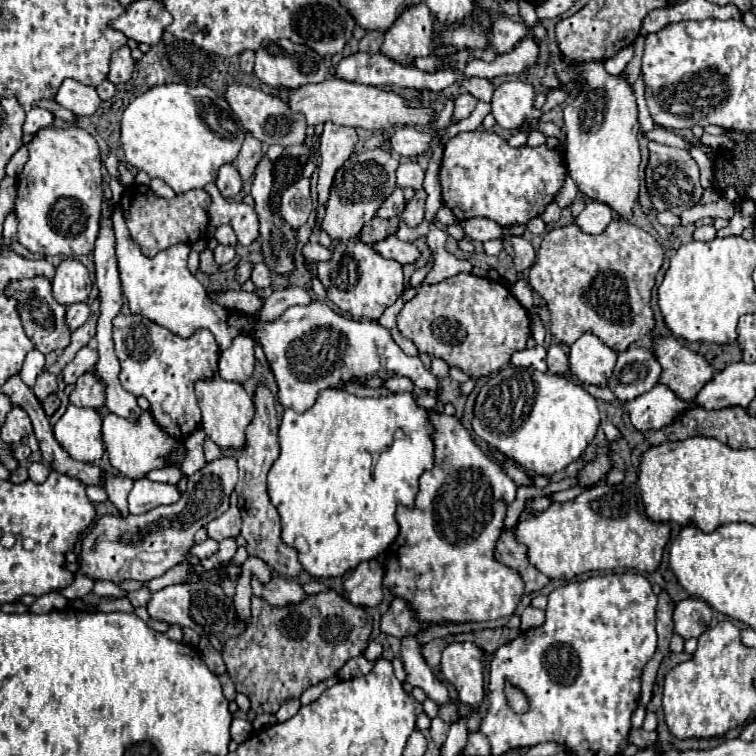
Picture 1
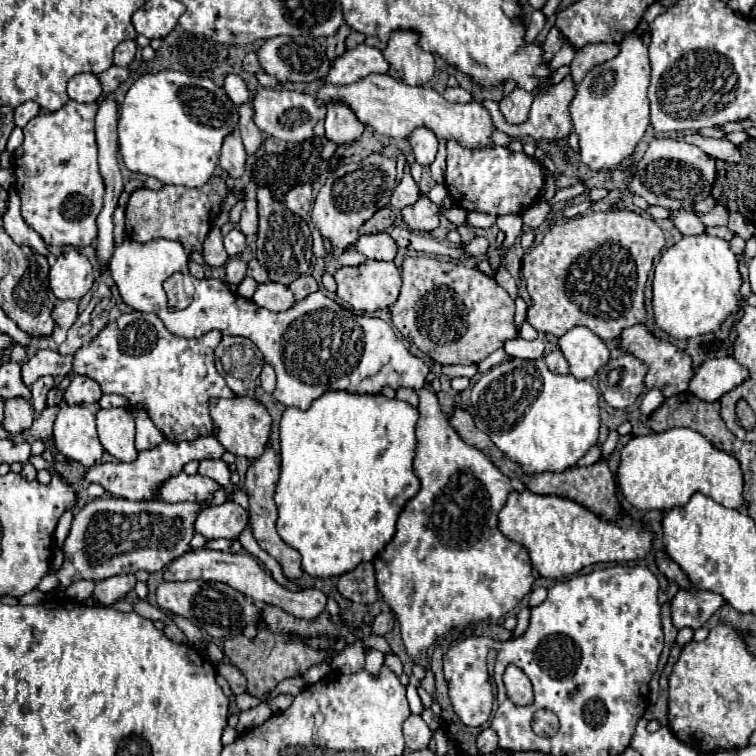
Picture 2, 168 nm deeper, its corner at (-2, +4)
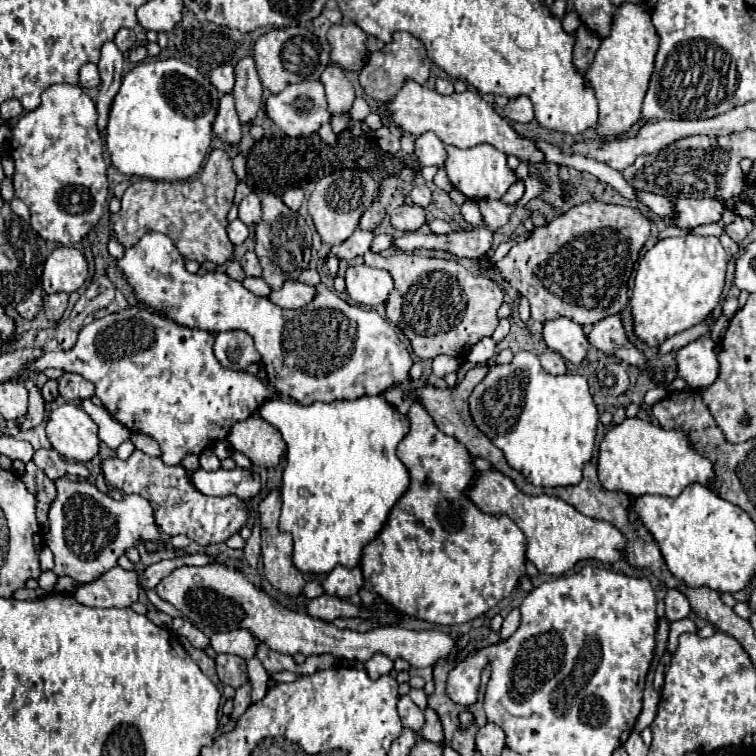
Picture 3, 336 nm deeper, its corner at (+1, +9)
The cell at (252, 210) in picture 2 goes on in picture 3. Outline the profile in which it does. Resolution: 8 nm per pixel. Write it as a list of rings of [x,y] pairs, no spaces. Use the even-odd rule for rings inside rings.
[[[256,193],[246,195],[240,201],[240,211],[238,217],[246,223],[246,225],[256,225],[262,219],[262,207],[260,207],[260,197]]]

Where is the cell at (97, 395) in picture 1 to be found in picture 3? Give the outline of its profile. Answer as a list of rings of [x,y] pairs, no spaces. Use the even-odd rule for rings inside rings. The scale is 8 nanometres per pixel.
[[[64,373],[58,379],[58,389],[66,401],[82,401],[94,395],[94,385],[76,373]]]

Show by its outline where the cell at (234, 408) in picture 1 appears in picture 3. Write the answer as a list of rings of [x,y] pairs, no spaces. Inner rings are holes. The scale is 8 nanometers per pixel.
[[[252,415],[246,421],[234,423],[228,441],[254,465],[266,469],[276,467],[280,463],[280,457],[286,453],[286,443],[280,431],[274,425],[266,423],[260,415]]]

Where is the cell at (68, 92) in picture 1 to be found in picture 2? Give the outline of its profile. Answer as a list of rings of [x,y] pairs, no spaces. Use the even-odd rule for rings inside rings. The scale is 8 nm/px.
[[[77,74],[69,80],[67,94],[75,102],[91,104],[91,102],[97,102],[97,98],[101,96],[101,84],[99,84],[97,76],[93,76],[93,74]]]

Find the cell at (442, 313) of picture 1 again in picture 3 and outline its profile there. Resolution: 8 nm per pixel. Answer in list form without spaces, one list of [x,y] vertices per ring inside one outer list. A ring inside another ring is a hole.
[[[368,251],[363,256],[366,265],[386,269],[394,279],[394,291],[386,301],[386,317],[396,323],[404,335],[410,339],[412,349],[422,359],[434,359],[436,355],[450,355],[450,357],[466,357],[468,351],[482,339],[494,333],[498,327],[496,311],[504,303],[504,293],[500,285],[488,279],[482,273],[472,273],[464,265],[456,261],[424,257],[416,253],[396,253],[390,257],[380,257],[380,254]]]

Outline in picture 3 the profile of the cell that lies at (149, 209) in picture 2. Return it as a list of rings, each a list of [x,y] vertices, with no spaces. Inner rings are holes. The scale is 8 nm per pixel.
[[[214,149],[210,153],[198,179],[176,183],[140,179],[126,189],[120,211],[110,215],[110,235],[116,237],[116,241],[122,243],[124,249],[130,249],[146,233],[158,231],[174,241],[184,259],[192,259],[198,263],[214,261],[216,265],[224,265],[232,259],[234,251],[234,245],[226,235],[226,215],[234,203],[236,183],[238,177],[232,169],[232,159],[222,149]]]

